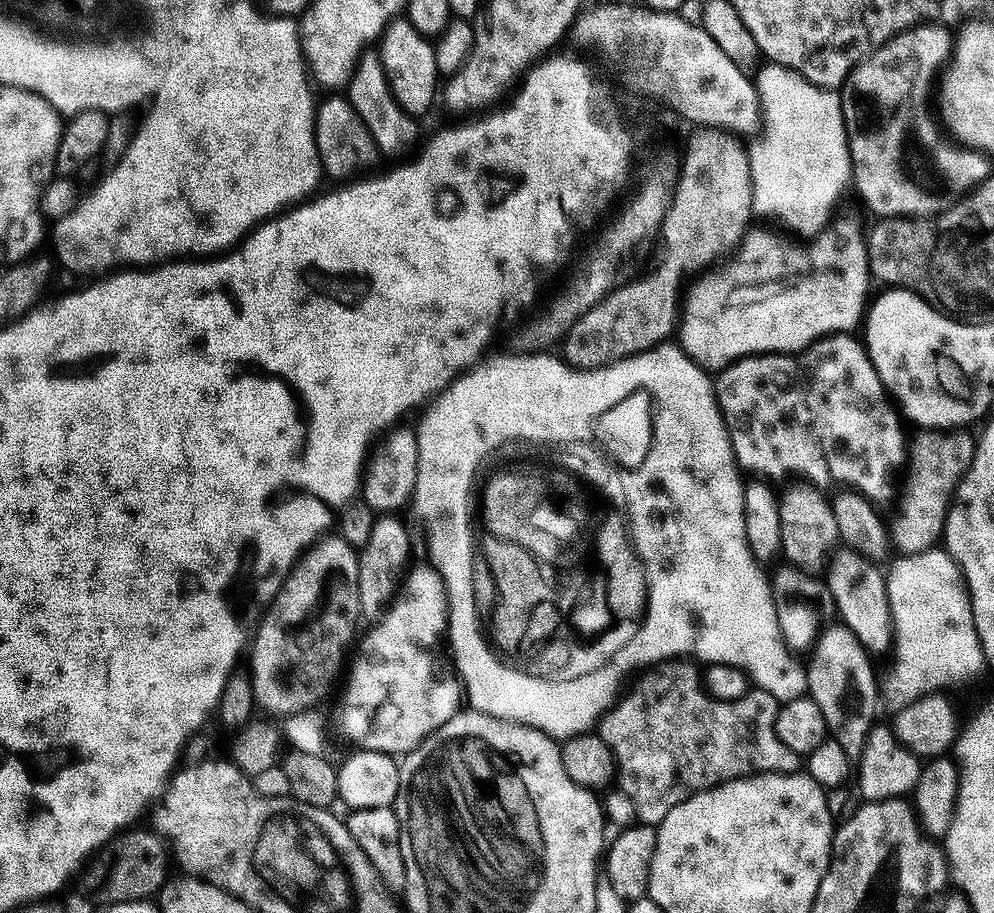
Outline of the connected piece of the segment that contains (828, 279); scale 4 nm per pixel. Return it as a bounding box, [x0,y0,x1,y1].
[678,224,869,370]

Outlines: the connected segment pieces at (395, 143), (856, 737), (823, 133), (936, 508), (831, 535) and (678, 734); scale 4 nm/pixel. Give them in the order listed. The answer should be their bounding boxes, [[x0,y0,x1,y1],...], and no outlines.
[[346,50,417,153],[807,626,876,758],[748,62,852,238],[890,430,976,554],[778,488,840,574],[598,658,802,826]]

